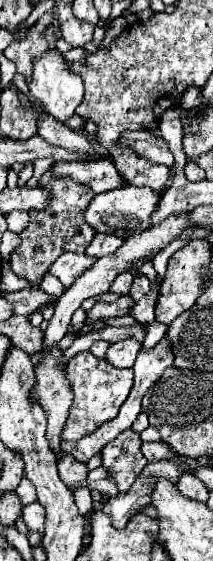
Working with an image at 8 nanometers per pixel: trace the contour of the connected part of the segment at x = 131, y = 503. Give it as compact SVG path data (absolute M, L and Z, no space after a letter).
M172 460L148 462L130 486L130 490L112 496L108 504L102 508L102 512L112 518L112 526L124 528L134 514L152 504L152 488L156 488L158 478L170 478L170 482L176 484L180 476L182 470Z

